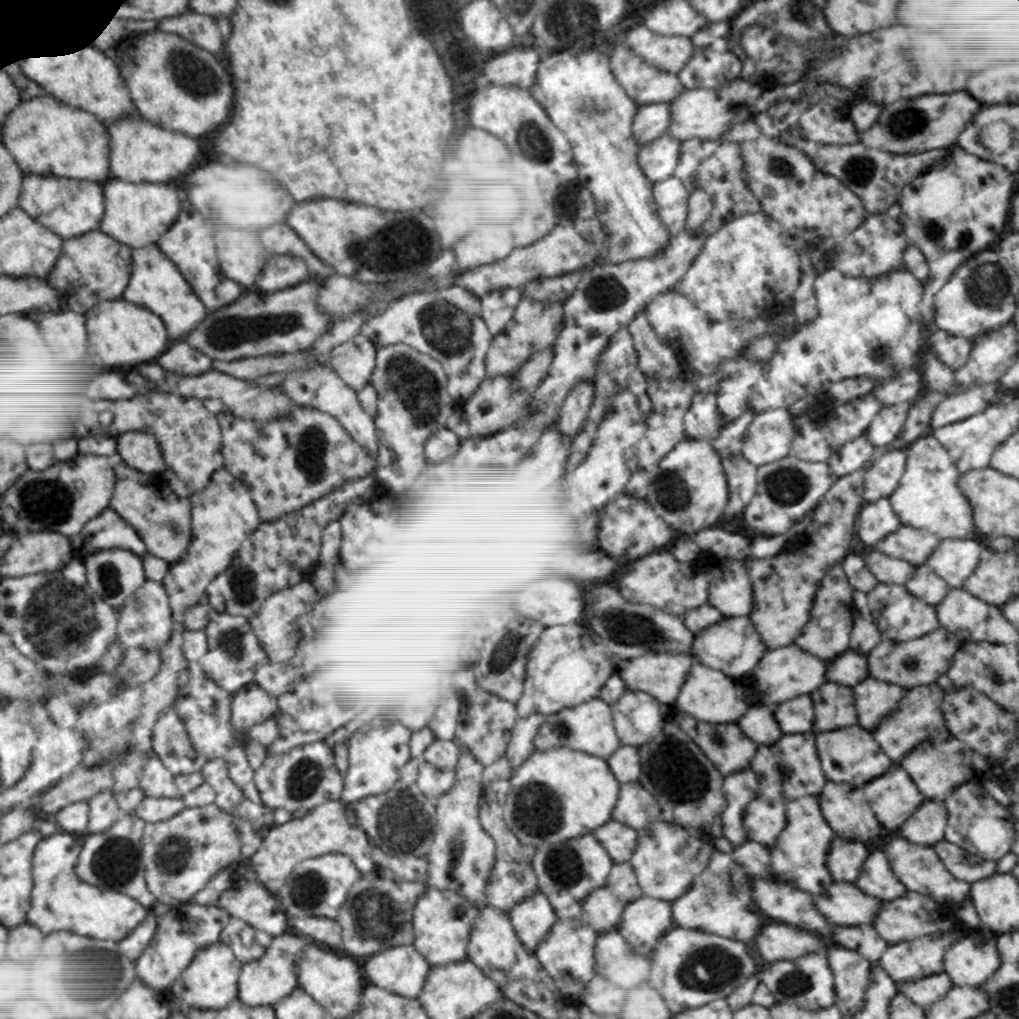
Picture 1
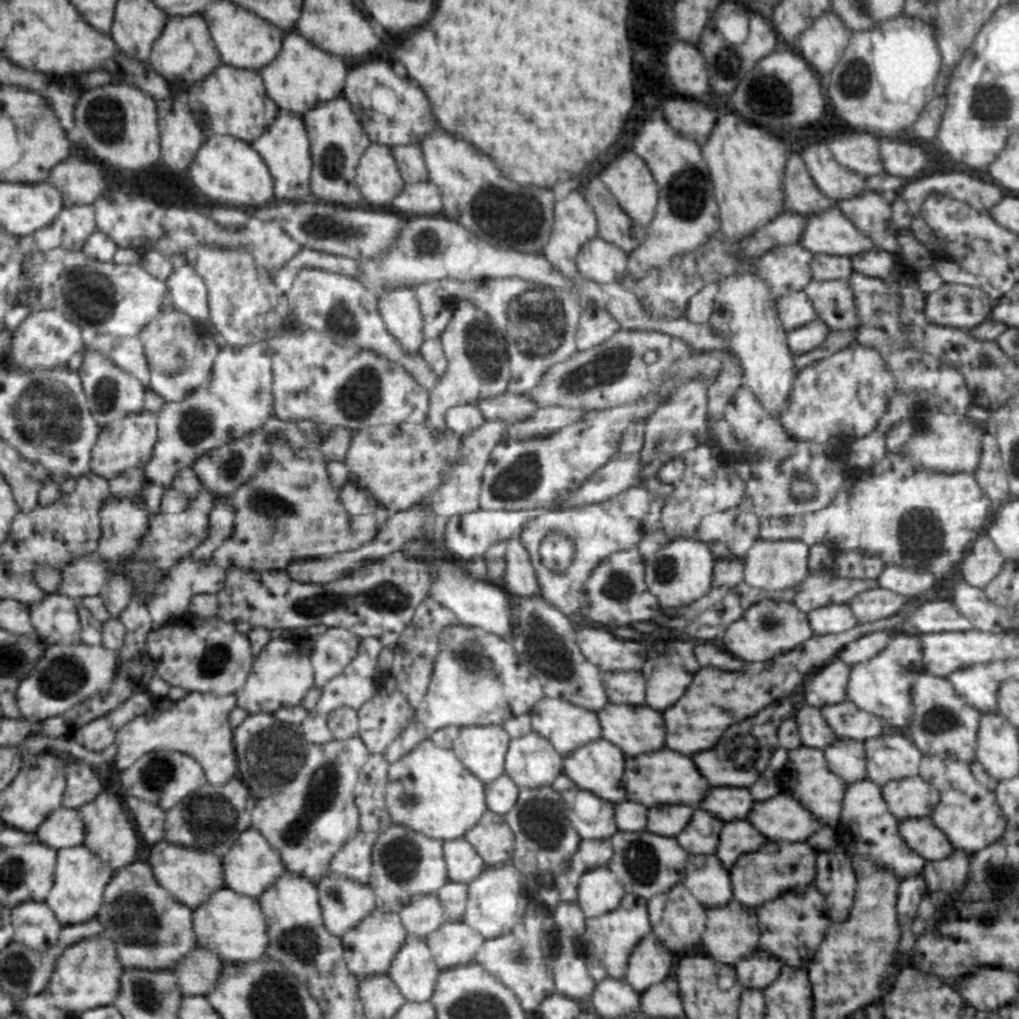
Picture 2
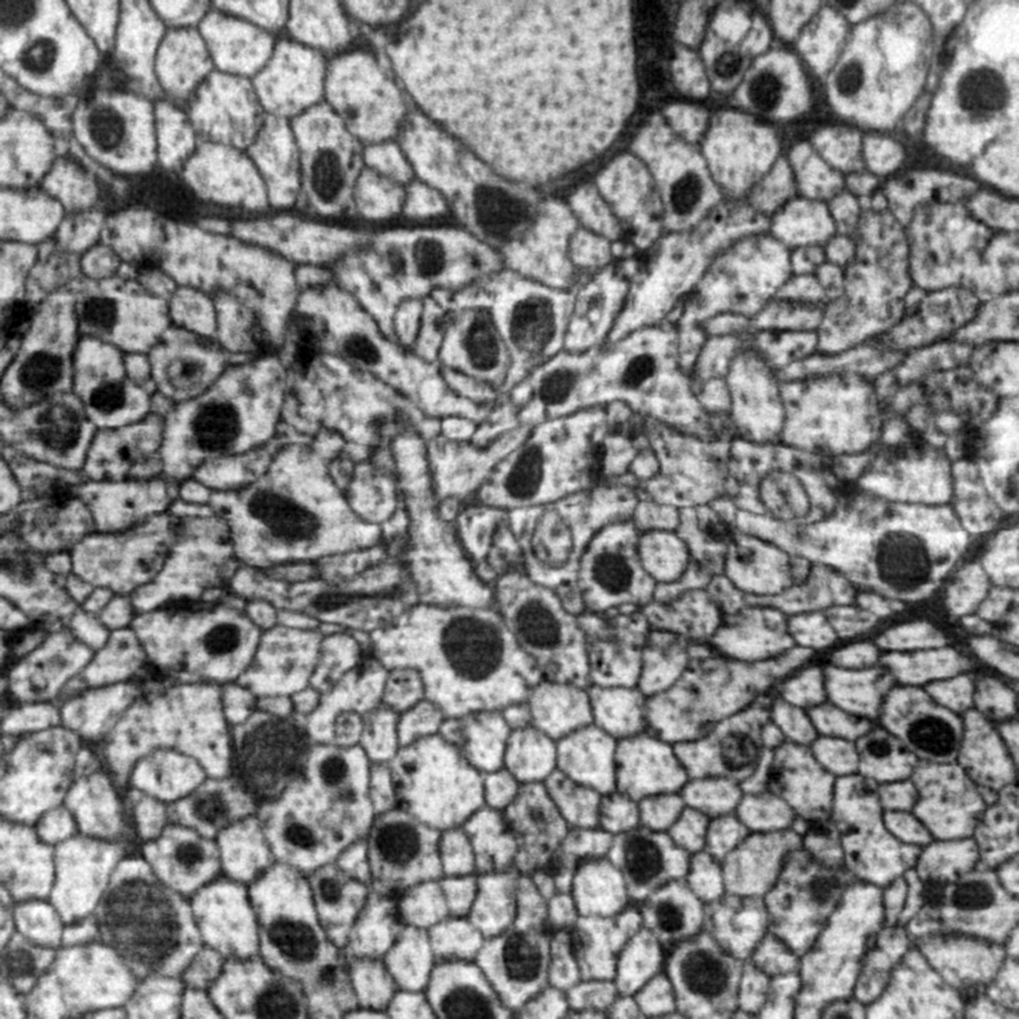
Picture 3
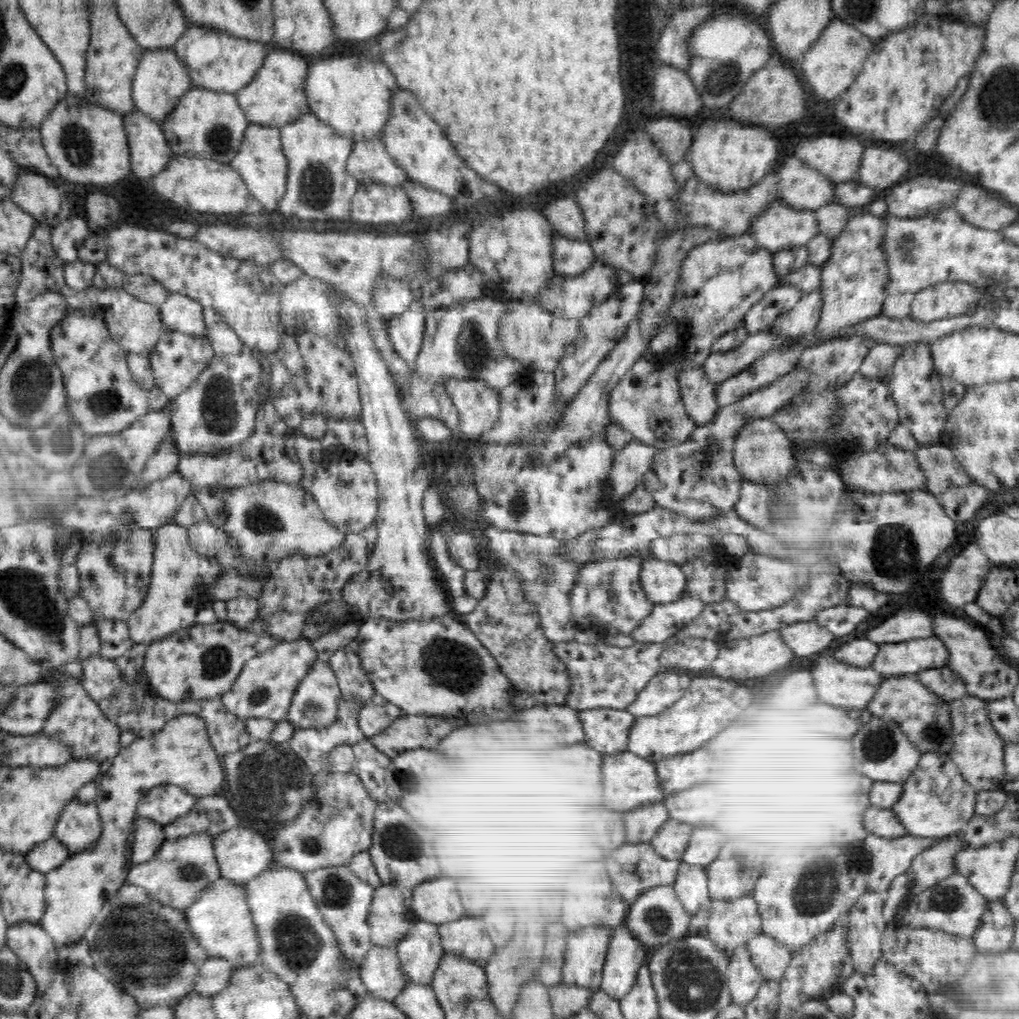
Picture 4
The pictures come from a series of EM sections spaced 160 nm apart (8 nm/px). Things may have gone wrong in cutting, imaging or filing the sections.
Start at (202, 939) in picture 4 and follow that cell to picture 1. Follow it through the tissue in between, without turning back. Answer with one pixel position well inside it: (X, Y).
(454, 992)

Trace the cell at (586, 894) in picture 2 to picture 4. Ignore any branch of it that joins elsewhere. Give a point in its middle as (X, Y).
(589, 897)

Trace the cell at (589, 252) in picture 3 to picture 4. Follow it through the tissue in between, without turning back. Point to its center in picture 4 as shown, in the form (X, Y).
(569, 258)

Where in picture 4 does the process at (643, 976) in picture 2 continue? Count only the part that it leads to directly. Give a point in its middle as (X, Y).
(625, 955)

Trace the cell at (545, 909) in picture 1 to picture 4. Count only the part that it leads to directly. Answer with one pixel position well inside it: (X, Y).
(343, 899)

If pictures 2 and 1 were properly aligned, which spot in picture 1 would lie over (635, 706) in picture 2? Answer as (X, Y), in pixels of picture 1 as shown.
(707, 628)

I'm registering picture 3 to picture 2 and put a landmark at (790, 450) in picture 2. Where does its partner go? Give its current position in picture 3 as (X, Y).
(769, 449)

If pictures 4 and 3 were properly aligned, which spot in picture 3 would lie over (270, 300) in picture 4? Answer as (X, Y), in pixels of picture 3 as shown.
(279, 307)

